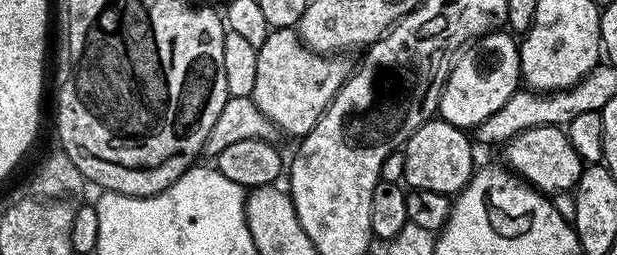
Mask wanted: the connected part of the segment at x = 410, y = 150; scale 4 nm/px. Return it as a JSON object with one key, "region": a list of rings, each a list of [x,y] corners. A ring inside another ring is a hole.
{"region":[[[439,118],[427,120],[418,126],[418,130],[414,130],[402,149],[406,162],[403,183],[409,189],[434,190],[434,194],[455,197],[472,180],[472,148],[473,141],[465,129],[455,128],[450,122]]]}

